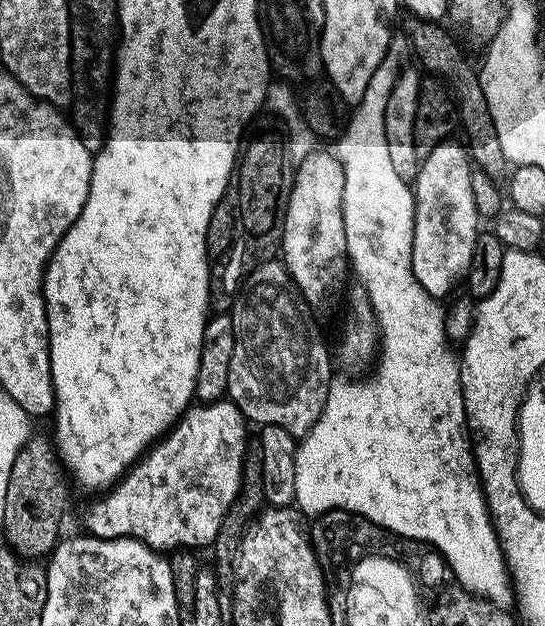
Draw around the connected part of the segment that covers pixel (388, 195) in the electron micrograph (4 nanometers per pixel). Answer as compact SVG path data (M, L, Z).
M399 35L392 36L387 58L379 64L377 71L373 71L365 95L354 106L355 118L338 142L345 175L343 218L347 256L354 276L355 273L359 276L358 284L366 291L375 312L381 342L381 352L377 357L379 366L375 369L375 377L368 381L332 380L317 423L298 442L295 450L297 483L294 504L304 515L344 509L351 515L360 513L368 517L368 522L390 525L399 532L430 538L442 546L471 589L488 592L495 605L507 607L513 601L513 582L475 466L459 382L461 361L456 350L455 353L451 350L453 345L447 336L447 315L444 306L439 306L442 305L440 298L429 295L413 275L415 195L412 186L403 181L393 168L393 162L389 160L389 143L385 139L385 103L389 103L389 91L393 91L393 83L399 77L399 60L408 49L404 38L402 41Z

